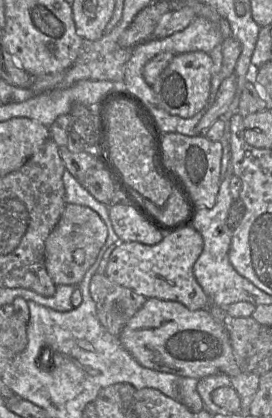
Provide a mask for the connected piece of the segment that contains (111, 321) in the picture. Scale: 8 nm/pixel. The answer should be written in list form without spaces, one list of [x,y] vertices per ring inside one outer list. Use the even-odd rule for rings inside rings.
[[[105,274],[93,275],[89,291],[99,322],[117,337],[147,300],[143,295],[111,281]]]

